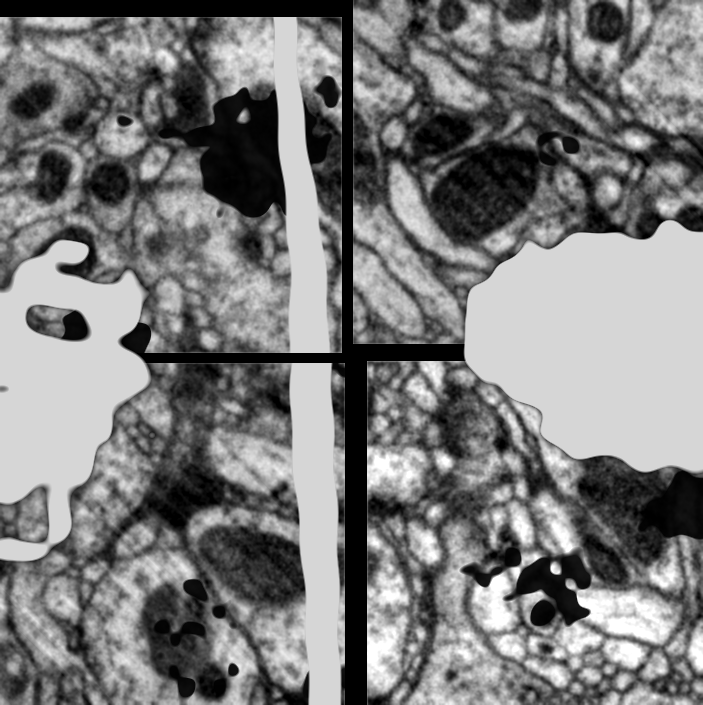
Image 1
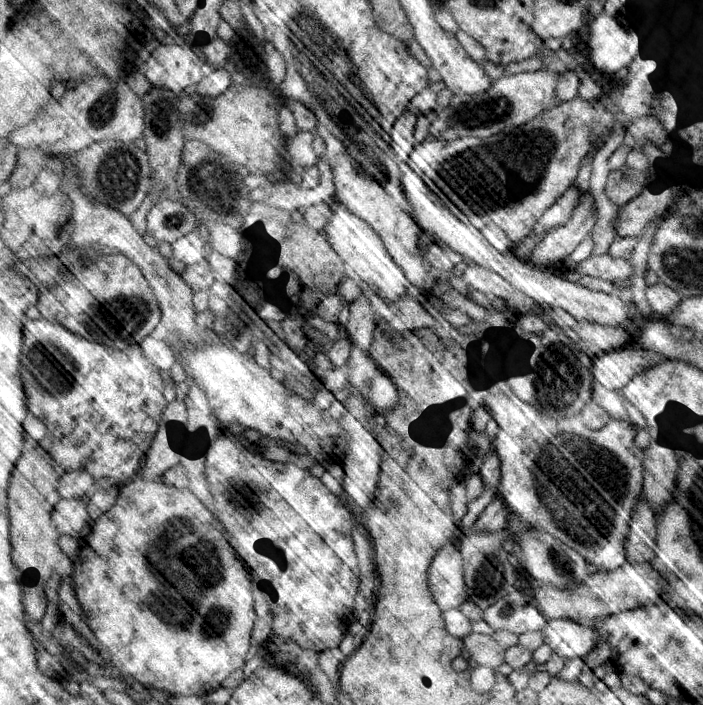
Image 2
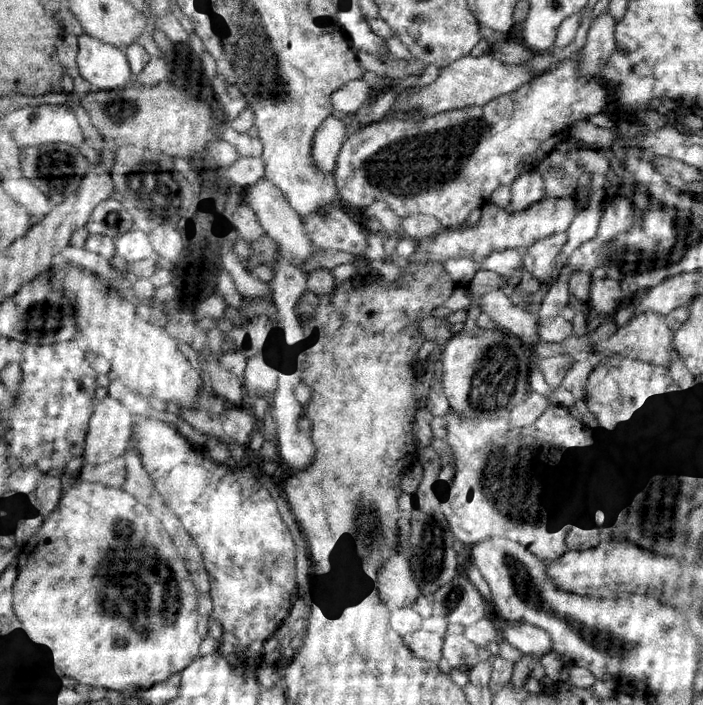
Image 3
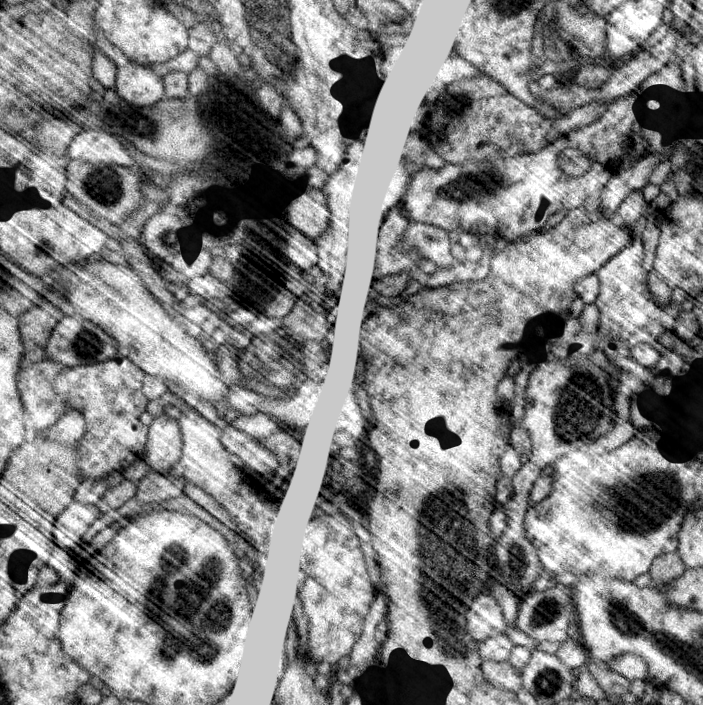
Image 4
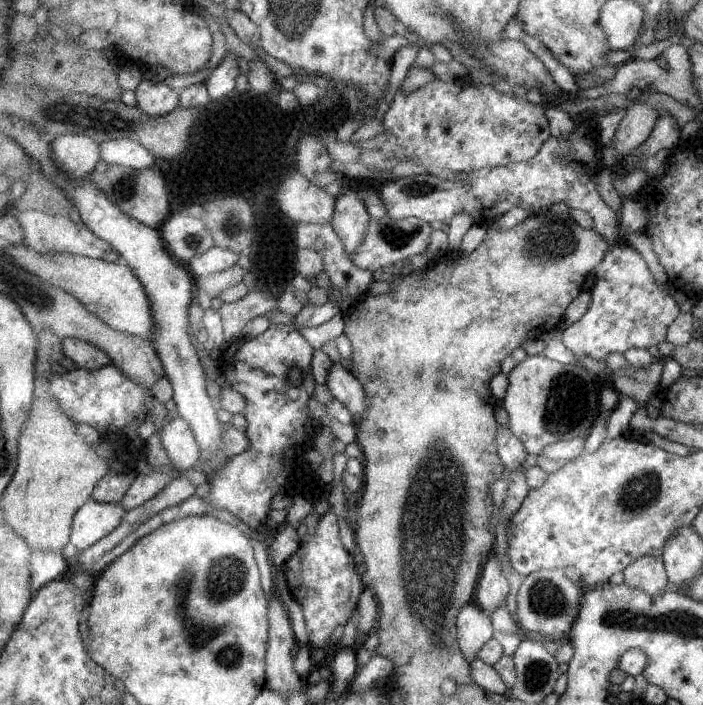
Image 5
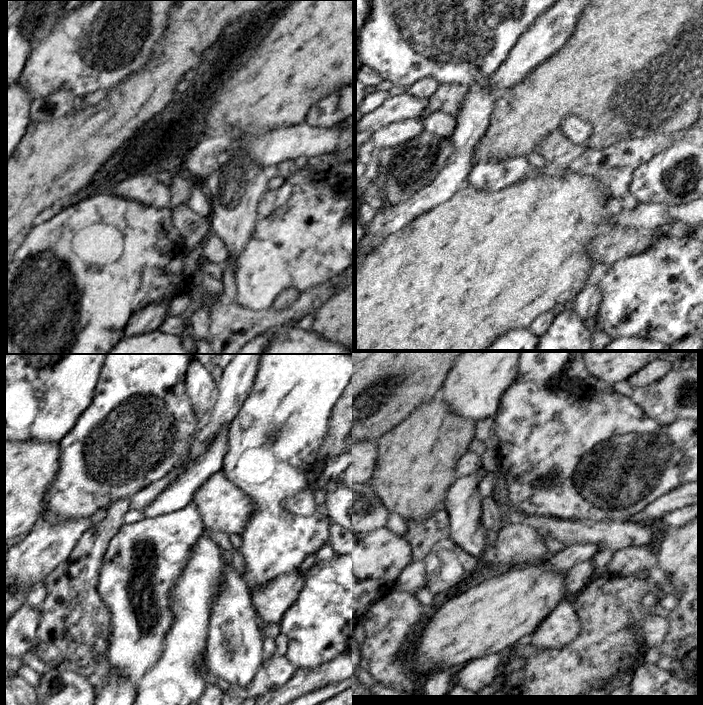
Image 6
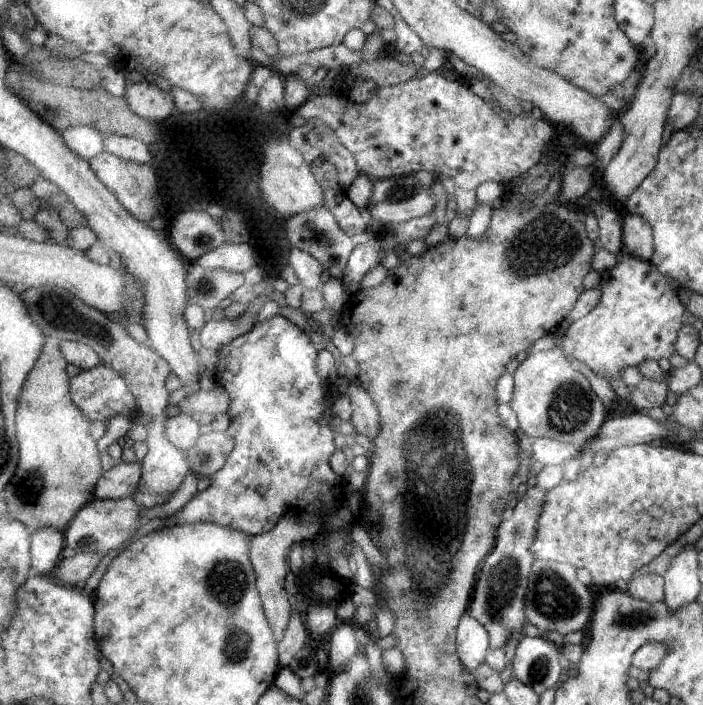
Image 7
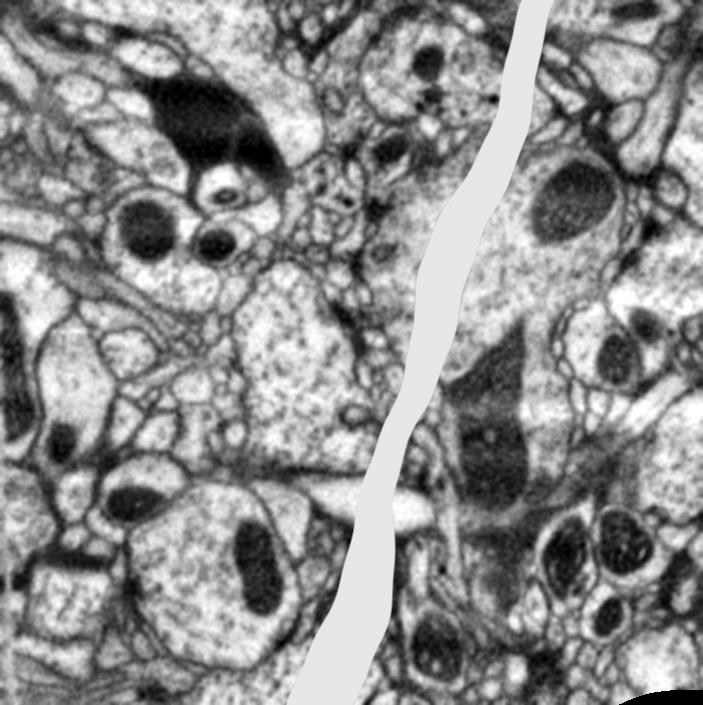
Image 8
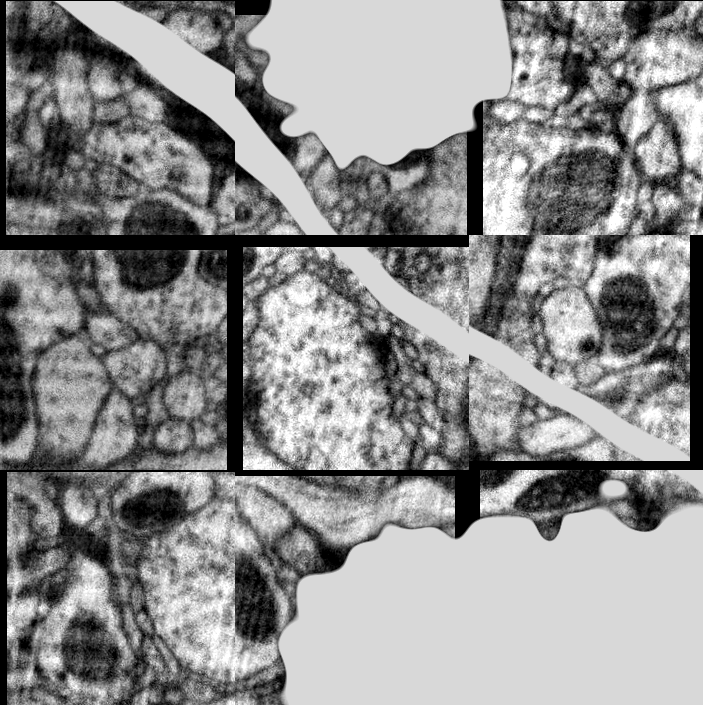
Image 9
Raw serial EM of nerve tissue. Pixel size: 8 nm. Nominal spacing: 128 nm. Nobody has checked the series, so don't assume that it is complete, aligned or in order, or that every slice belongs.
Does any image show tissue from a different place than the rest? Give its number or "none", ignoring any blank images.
6

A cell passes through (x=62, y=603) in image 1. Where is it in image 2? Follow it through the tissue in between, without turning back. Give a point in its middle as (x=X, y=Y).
(x=71, y=516)

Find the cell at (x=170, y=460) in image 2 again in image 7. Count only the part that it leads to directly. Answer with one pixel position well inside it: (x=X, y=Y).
(x=184, y=431)

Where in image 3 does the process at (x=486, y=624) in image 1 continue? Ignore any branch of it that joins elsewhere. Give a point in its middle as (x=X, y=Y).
(x=398, y=584)

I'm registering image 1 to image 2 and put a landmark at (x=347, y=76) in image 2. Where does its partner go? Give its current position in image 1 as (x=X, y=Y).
(x=323, y=126)

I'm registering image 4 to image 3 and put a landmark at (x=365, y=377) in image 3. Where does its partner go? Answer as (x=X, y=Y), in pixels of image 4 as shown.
(x=440, y=400)

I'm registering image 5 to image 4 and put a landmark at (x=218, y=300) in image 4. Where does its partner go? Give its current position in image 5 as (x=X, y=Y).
(x=226, y=303)

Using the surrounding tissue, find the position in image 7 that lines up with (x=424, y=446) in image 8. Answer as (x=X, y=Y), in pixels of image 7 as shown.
(x=372, y=488)

